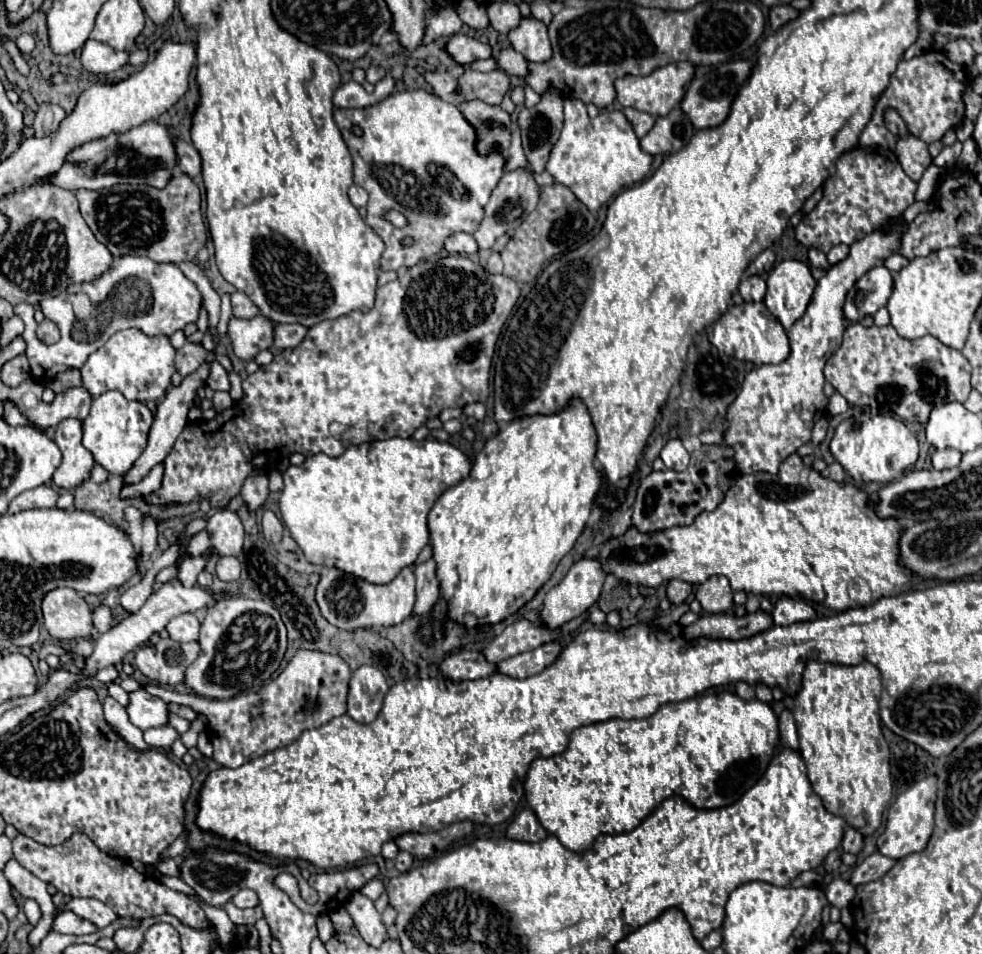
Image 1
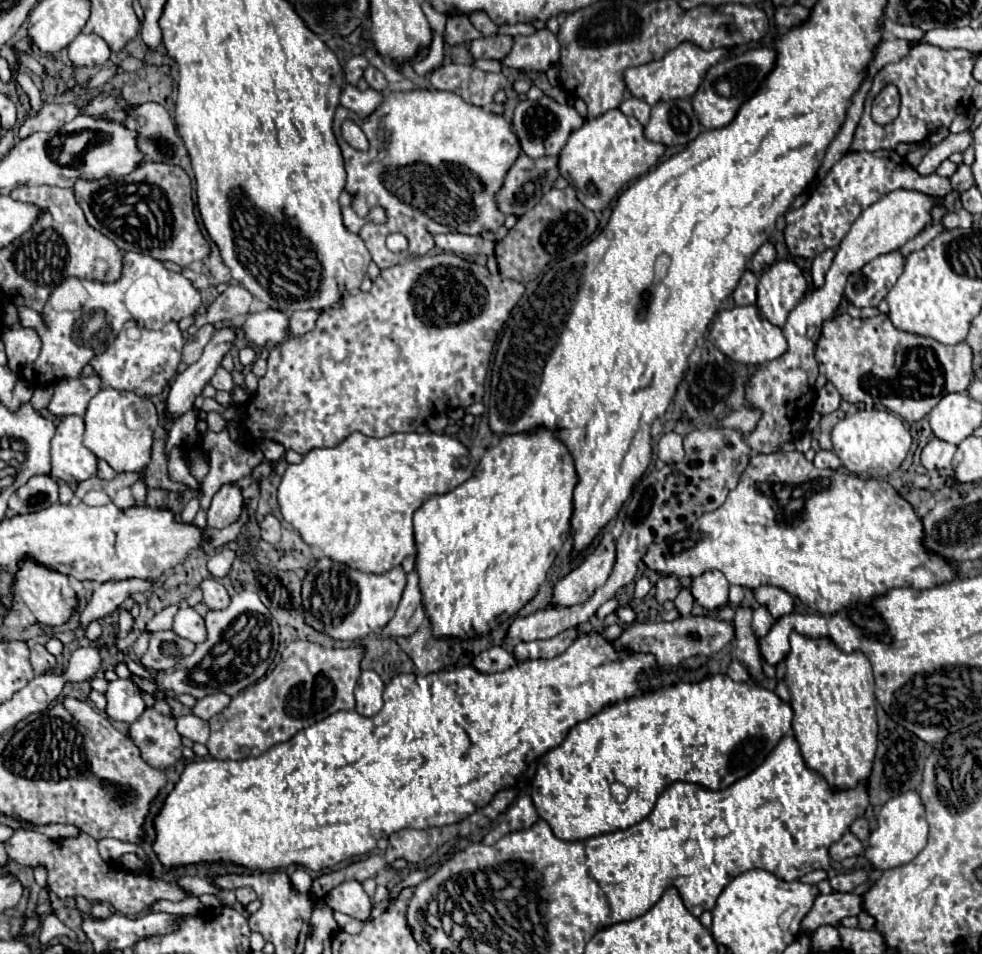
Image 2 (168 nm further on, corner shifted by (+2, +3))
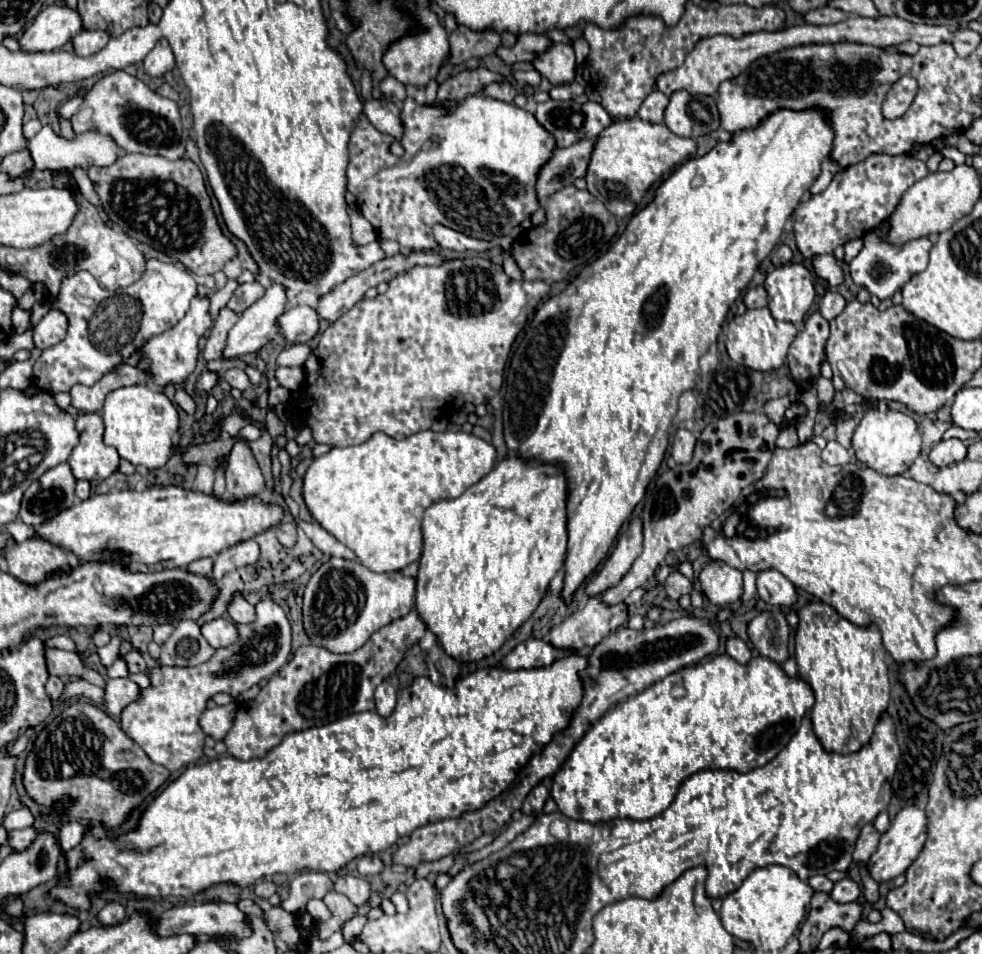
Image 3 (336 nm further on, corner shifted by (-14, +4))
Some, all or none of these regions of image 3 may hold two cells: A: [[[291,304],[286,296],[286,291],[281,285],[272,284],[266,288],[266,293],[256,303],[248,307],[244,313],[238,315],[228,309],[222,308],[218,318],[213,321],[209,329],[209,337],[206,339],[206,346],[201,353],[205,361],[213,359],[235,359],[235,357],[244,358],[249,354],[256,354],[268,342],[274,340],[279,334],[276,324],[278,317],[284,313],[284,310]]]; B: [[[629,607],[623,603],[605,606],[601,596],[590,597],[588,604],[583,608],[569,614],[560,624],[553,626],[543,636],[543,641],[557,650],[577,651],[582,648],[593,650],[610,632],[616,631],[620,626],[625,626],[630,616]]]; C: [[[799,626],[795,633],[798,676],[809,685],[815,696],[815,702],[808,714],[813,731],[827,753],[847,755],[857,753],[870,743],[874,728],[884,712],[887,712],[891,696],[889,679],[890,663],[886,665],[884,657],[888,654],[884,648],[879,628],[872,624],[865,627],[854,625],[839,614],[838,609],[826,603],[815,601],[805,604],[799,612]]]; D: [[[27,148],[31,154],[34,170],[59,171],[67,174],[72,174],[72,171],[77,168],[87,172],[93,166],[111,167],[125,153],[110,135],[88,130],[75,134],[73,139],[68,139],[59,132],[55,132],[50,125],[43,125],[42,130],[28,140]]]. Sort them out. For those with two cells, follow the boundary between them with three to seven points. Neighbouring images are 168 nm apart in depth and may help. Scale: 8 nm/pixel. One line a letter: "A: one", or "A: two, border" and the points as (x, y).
A: two, border (239, 315), (227, 333), (221, 351), (222, 357)
B: one
C: one
D: one

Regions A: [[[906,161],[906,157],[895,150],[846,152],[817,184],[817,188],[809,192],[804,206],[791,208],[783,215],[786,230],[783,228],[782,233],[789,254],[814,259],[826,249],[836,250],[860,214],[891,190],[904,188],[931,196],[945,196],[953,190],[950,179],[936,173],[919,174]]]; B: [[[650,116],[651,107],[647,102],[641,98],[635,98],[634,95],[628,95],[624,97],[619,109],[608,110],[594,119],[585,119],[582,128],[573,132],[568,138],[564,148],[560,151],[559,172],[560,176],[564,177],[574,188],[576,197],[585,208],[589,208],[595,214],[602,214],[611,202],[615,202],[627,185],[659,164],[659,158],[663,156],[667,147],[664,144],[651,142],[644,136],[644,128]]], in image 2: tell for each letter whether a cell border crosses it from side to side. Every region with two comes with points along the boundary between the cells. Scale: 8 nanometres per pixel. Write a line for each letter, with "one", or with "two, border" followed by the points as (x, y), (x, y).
A: one
B: two, border (619, 108), (627, 115), (633, 115), (645, 126)

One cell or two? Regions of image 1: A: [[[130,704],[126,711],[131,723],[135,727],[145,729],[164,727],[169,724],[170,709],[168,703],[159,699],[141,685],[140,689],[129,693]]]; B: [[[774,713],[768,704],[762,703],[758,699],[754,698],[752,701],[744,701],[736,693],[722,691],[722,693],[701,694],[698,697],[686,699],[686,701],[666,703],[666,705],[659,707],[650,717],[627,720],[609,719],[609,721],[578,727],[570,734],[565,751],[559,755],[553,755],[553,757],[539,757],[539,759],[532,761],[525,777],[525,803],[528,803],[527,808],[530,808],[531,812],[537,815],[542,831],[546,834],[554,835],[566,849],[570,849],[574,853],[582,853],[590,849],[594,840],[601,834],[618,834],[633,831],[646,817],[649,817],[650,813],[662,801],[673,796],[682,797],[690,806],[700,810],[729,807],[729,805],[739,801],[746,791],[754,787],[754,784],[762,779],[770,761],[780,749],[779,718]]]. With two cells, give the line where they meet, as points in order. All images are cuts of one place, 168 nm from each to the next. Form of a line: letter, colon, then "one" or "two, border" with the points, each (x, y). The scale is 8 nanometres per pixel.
A: one
B: one

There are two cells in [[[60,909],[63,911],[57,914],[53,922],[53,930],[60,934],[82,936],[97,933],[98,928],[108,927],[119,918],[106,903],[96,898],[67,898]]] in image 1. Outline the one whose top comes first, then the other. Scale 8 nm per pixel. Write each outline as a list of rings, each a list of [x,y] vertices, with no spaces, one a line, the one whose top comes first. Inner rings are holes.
[[[67,898],[60,909],[73,911],[81,919],[94,923],[97,929],[108,927],[119,918],[106,903],[96,898]]]
[[[63,910],[57,914],[53,922],[53,930],[56,933],[82,936],[90,933],[97,933],[94,923],[86,919],[81,919],[79,915],[75,915],[73,911]]]

